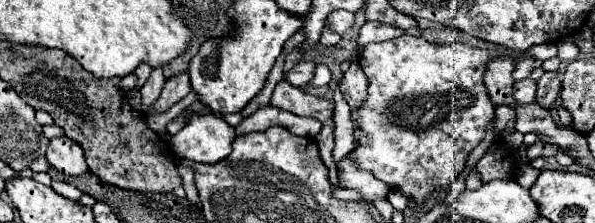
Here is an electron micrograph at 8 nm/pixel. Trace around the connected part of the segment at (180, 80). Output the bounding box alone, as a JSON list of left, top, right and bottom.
[154,72,192,112]

